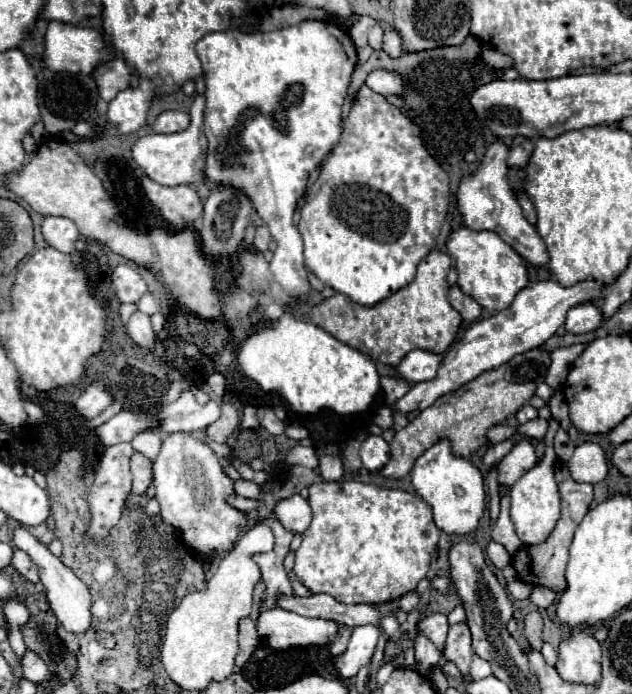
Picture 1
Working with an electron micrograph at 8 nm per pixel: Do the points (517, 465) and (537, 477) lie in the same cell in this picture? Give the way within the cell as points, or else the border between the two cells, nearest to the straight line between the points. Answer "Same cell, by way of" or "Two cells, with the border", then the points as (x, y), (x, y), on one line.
Two cells, with the border (509, 489), (525, 473), (527, 473), (527, 471), (530, 471), (533, 467), (535, 467), (535, 465), (538, 464), (538, 462)

